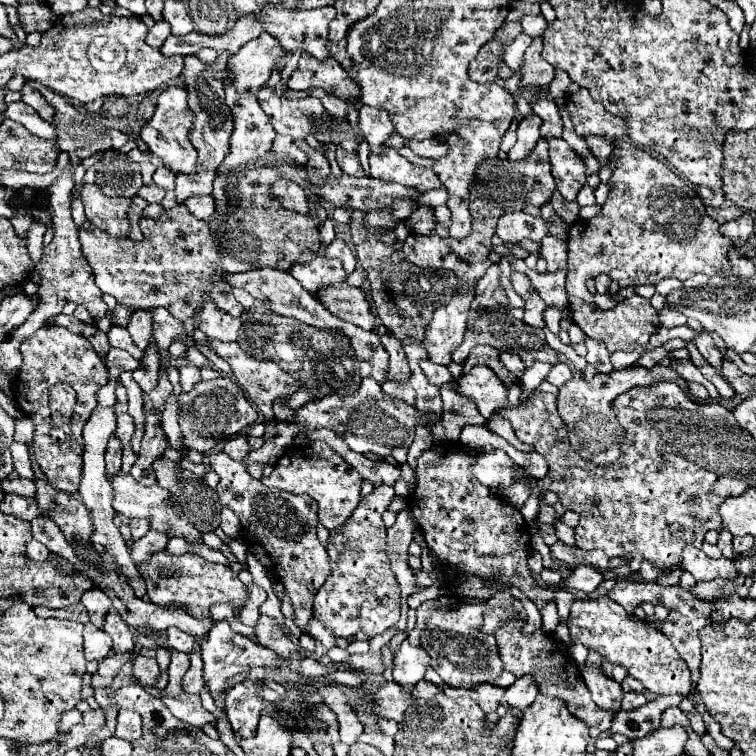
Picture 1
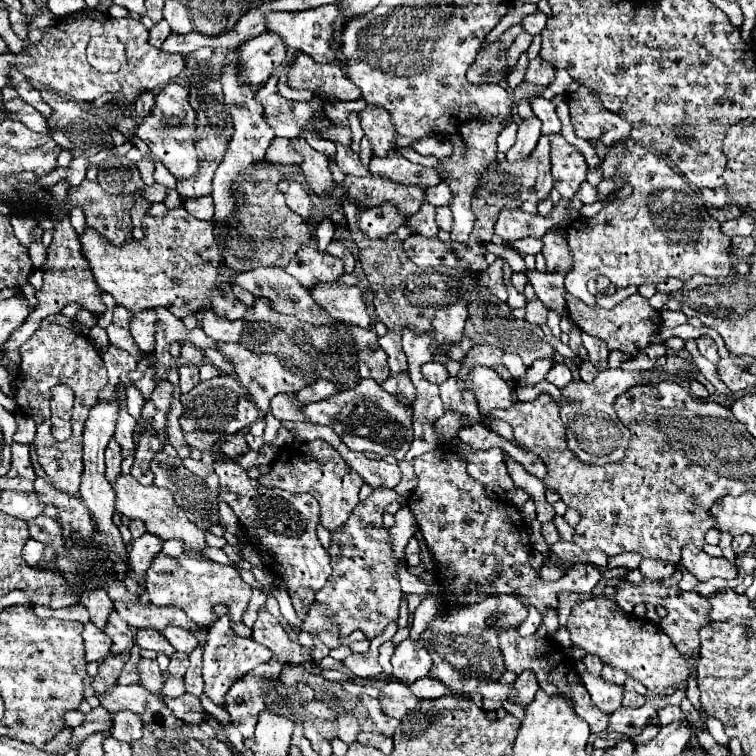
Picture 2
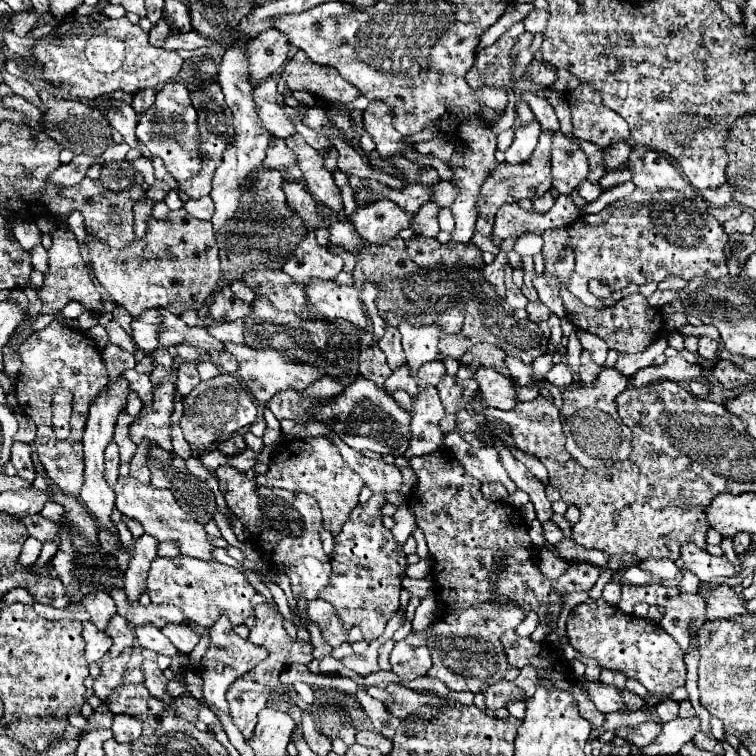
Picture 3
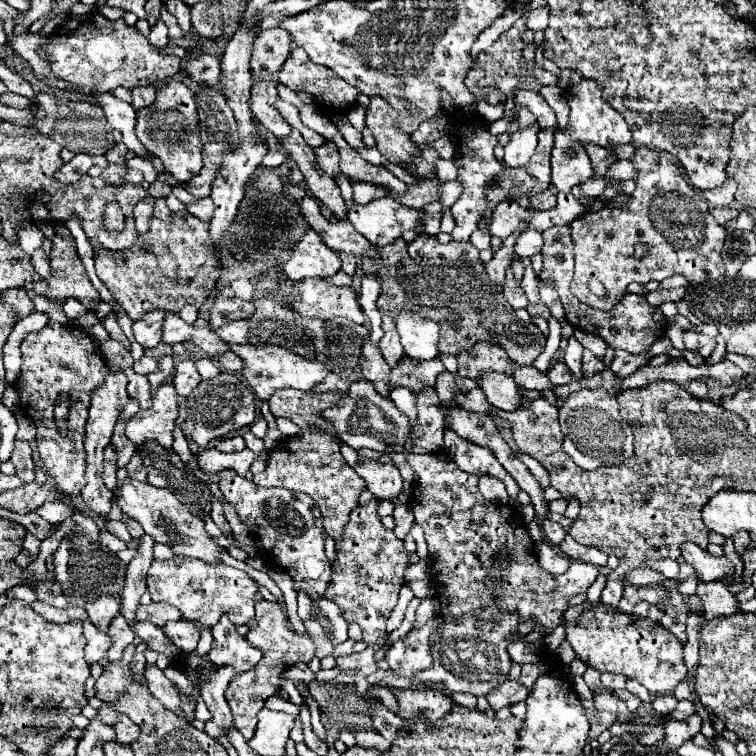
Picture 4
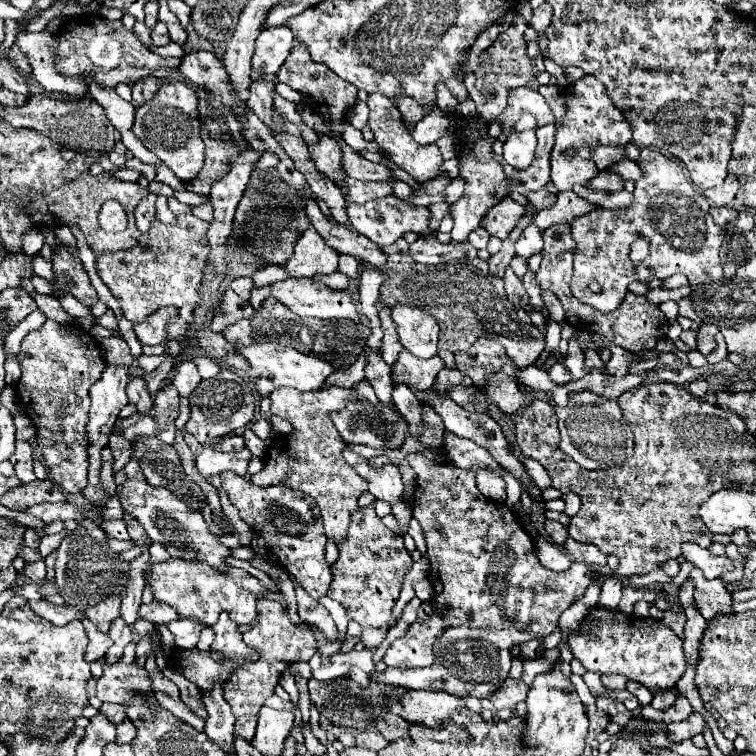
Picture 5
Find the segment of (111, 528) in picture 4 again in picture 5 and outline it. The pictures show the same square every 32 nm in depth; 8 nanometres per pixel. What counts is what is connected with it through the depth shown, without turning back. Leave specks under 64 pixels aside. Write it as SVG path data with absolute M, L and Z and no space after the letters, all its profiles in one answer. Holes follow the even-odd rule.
M108 520L108 522L102 522L102 530L112 536L112 538L118 538L118 540L130 540L128 532L126 532L126 524L124 520Z

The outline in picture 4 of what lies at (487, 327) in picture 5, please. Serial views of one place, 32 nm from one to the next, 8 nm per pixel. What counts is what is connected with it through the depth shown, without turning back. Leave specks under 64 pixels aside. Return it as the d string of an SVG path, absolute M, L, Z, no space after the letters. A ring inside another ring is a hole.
M396 238L392 244L376 250L380 252L380 264L376 264L376 260L360 260L360 266L364 274L380 278L380 298L376 304L378 310L394 320L396 312L408 308L438 322L442 354L458 356L460 352L472 348L472 344L488 340L500 344L512 360L530 366L544 350L546 338L540 328L532 322L524 324L518 320L514 308L506 302L500 288L486 276L482 262L462 262L458 266L420 266L408 256L406 242L402 238ZM452 312L462 316L462 322L456 328L444 322L444 318Z

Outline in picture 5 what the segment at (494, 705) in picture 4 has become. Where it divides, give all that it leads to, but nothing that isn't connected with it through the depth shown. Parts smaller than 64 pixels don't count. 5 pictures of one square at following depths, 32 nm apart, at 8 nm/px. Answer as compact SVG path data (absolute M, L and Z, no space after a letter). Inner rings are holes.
M506 678L500 688L496 692L492 692L490 702L494 704L496 710L502 708L514 708L518 702L524 702L528 694L528 686L522 680L514 680L514 678Z

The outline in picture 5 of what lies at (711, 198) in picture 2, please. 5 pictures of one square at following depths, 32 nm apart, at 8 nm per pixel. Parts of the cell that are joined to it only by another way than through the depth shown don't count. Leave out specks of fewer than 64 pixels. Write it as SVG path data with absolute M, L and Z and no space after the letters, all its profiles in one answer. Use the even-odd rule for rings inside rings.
M730 174L720 190L704 190L704 196L714 204L714 206L728 206L732 204L734 196L738 192L738 180Z

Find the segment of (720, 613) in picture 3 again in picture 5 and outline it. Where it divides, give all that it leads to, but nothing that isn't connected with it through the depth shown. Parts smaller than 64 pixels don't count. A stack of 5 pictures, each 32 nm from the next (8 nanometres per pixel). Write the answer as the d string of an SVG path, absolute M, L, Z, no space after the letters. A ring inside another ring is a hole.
M692 570L690 580L696 586L694 600L698 612L706 618L712 620L718 614L730 614L732 612L732 596L726 590L722 580L706 580L700 570Z

